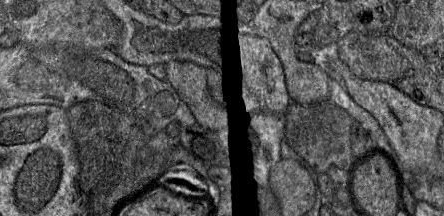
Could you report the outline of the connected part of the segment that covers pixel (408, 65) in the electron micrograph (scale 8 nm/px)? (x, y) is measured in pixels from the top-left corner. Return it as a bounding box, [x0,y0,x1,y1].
[336,31,428,84]

